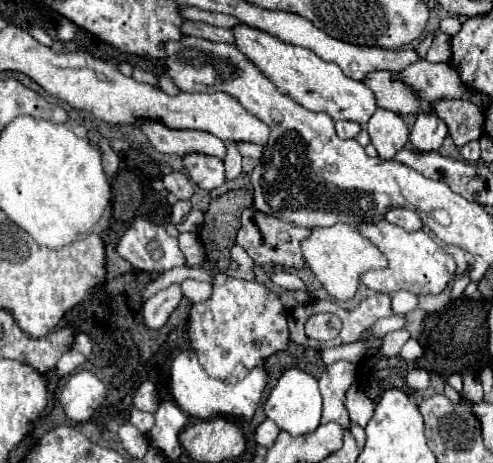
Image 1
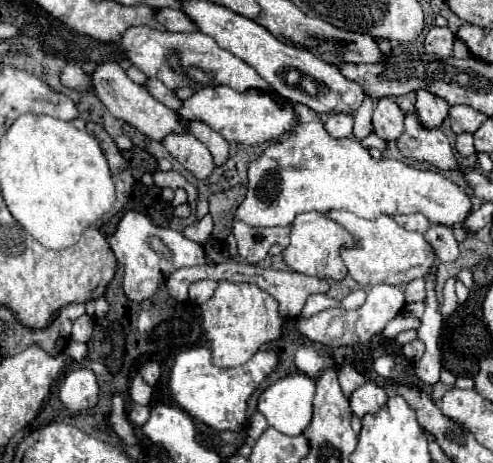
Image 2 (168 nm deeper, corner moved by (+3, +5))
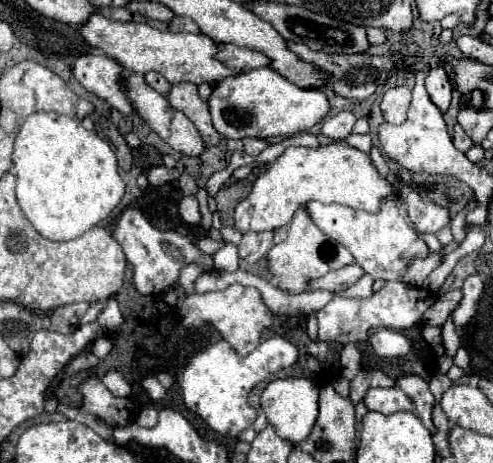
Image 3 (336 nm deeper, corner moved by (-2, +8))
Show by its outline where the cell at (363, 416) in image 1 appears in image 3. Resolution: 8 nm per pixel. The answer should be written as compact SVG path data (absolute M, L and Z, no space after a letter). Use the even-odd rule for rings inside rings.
M397 386L395 388L369 388L363 402L369 410L381 412L381 414L391 414L397 410L413 410L413 402Z

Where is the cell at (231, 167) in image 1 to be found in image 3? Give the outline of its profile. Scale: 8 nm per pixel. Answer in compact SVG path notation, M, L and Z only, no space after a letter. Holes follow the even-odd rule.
M181 82L181 84L173 84L169 94L167 94L169 104L183 112L199 130L201 138L205 140L207 146L217 146L221 136L217 134L213 122L211 122L211 114L207 108L207 102L199 98L197 94L197 86L191 82Z

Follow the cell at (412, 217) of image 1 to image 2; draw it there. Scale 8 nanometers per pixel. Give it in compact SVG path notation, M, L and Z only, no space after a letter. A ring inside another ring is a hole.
M416 213L416 215L396 215L394 221L398 225L402 225L404 229L416 231L416 233L426 233L428 227L430 227L430 221L422 213Z

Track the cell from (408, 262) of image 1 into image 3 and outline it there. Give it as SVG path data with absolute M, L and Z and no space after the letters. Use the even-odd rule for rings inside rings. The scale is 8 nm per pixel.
M383 200L381 210L377 214L369 214L363 210L355 210L341 204L307 204L307 212L311 220L335 242L343 244L355 258L355 262L369 274L373 280L397 280L407 272L407 266L415 258L427 258L429 248L425 240L413 230L409 220L401 214L395 200Z

